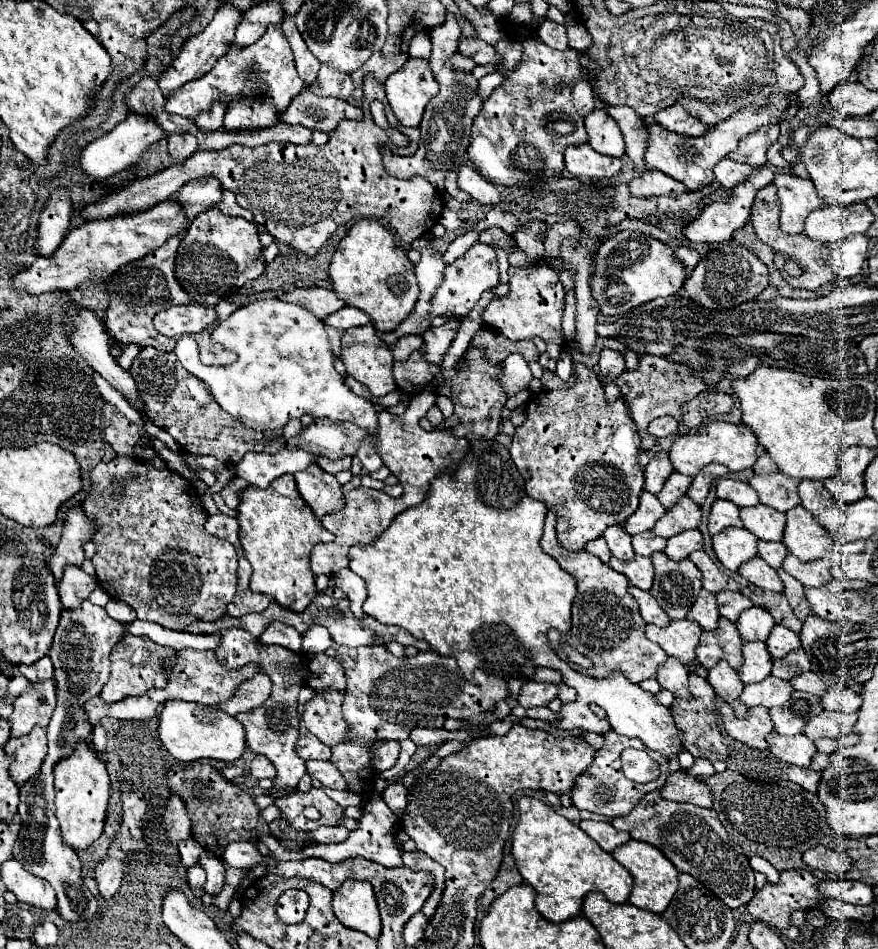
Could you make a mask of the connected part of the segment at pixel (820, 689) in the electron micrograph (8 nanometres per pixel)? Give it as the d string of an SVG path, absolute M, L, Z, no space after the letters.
M811 671L793 677L791 685L793 685L795 691L807 691L807 693L813 693L817 697L823 697L825 689L827 689L827 685L815 673L811 673Z

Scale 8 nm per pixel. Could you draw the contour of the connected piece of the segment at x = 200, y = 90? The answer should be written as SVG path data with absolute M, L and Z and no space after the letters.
M273 25L265 31L265 35L257 43L243 49L231 49L225 57L221 57L221 61L217 61L217 65L205 77L189 81L175 93L165 97L165 111L169 115L197 117L197 113L209 109L213 101L229 103L235 97L261 97L261 95L273 97L277 111L283 111L303 87L305 83L299 79L295 71L289 41L285 41L281 25Z

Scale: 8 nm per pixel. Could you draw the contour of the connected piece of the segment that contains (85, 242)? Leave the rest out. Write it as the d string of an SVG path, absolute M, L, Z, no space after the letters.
M161 201L155 207L131 215L131 217L113 217L101 221L89 221L77 229L71 229L63 239L63 245L53 253L53 257L39 257L29 269L17 273L13 277L13 285L19 291L29 291L35 295L55 291L55 289L73 289L81 285L81 281L93 279L101 281L101 277L109 277L119 267L129 261L143 259L151 251L159 249L169 237L183 233L187 227L187 217L183 207L173 201Z

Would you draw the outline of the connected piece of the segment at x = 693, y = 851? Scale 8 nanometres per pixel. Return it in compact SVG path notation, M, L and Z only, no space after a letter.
M661 791L647 793L631 813L615 817L611 821L615 829L627 831L631 839L645 841L657 847L679 871L697 877L705 883L727 907L741 907L753 897L755 873L749 865L749 859L735 847L725 833L725 827L717 819L713 809L703 809L691 803L667 801L661 797Z

